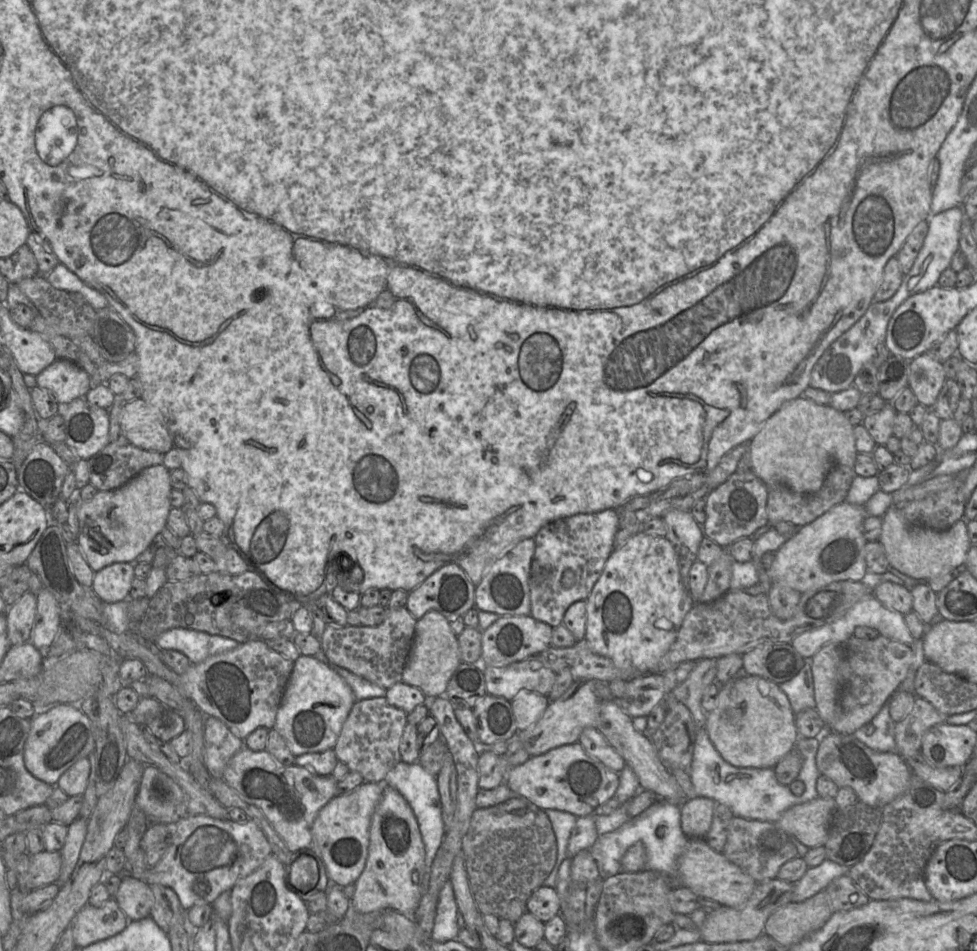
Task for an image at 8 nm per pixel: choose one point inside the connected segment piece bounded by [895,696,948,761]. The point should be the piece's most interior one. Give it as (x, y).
(909, 731)

